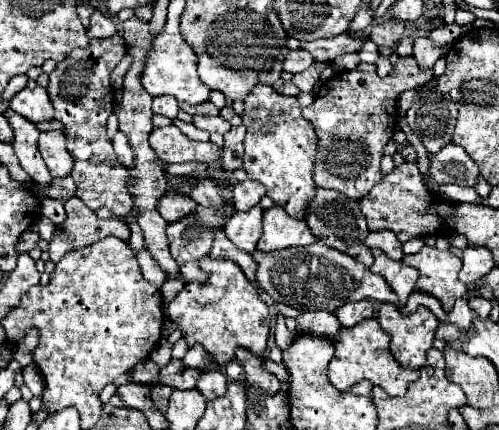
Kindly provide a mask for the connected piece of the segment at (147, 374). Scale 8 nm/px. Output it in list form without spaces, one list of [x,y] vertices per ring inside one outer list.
[[[143,360],[137,366],[133,366],[133,382],[141,382],[141,384],[149,384],[151,386],[153,382],[155,384],[159,382],[157,376],[159,376],[159,368],[151,360]]]

